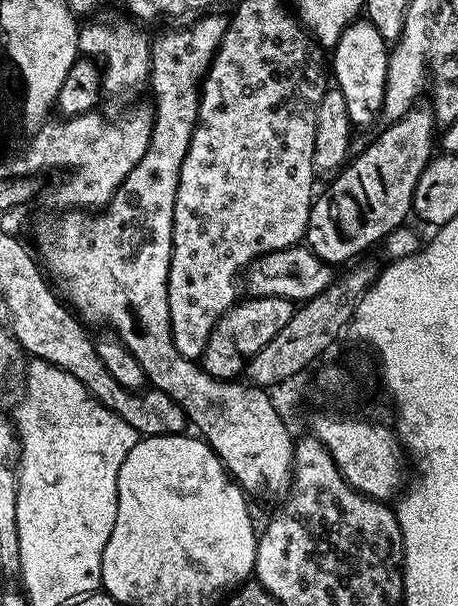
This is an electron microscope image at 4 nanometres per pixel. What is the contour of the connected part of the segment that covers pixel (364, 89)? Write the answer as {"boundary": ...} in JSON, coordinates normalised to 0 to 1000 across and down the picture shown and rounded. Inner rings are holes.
{"boundary":[[[797,28],[777,30],[775,36],[749,51],[721,86],[723,111],[731,116],[729,142],[740,145],[745,160],[753,160],[762,200],[777,211],[806,208],[819,195],[825,198],[836,188],[847,89],[847,69],[836,66]]]}

